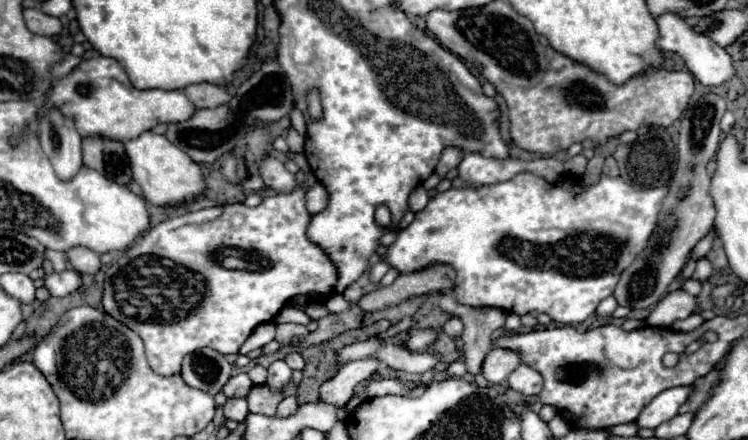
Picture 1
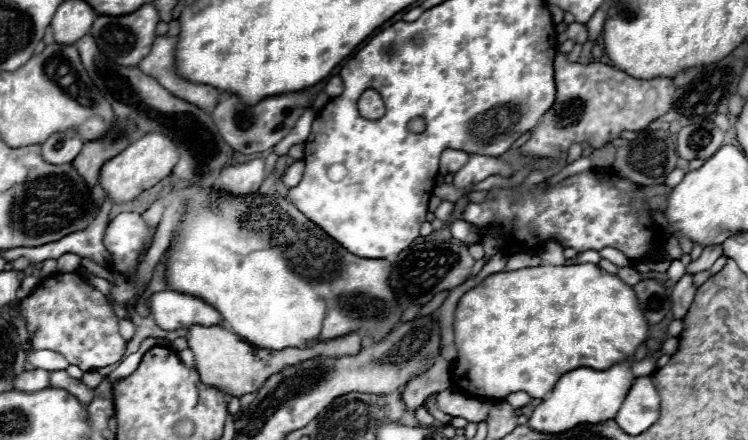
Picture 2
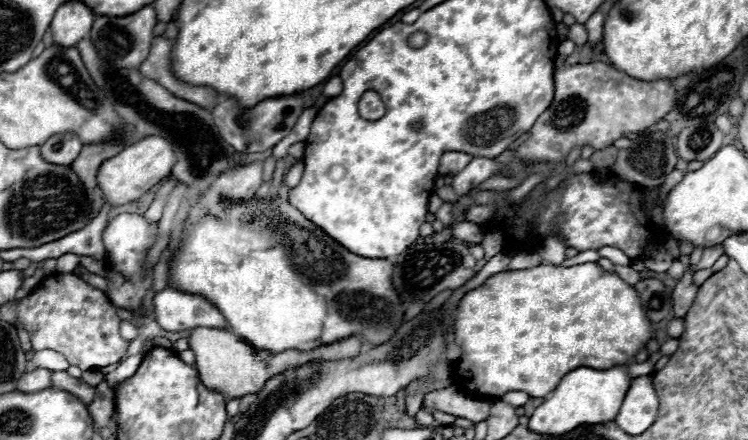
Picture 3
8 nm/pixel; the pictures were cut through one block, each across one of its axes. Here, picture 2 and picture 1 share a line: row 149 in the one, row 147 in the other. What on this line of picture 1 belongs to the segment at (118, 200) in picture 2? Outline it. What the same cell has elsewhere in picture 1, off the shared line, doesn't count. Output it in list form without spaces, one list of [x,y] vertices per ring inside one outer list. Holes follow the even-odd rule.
[[[144,132],[136,140],[124,144],[128,158],[132,160],[132,176],[142,186],[144,198],[154,206],[176,206],[196,200],[206,190],[206,178],[200,168],[186,152],[180,152],[172,142],[154,132]]]

